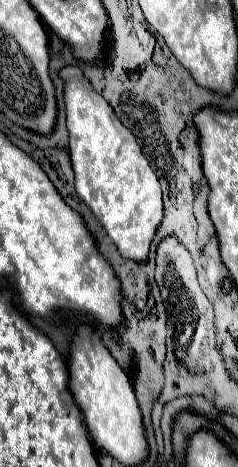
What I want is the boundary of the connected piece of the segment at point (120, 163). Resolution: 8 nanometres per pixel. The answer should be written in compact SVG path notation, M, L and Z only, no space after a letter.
M64 67L60 77L66 81L66 121L70 133L68 155L76 175L76 193L92 209L124 259L146 261L154 233L164 217L162 191L154 169L144 157L136 137L120 123L110 103L86 83L78 67Z

